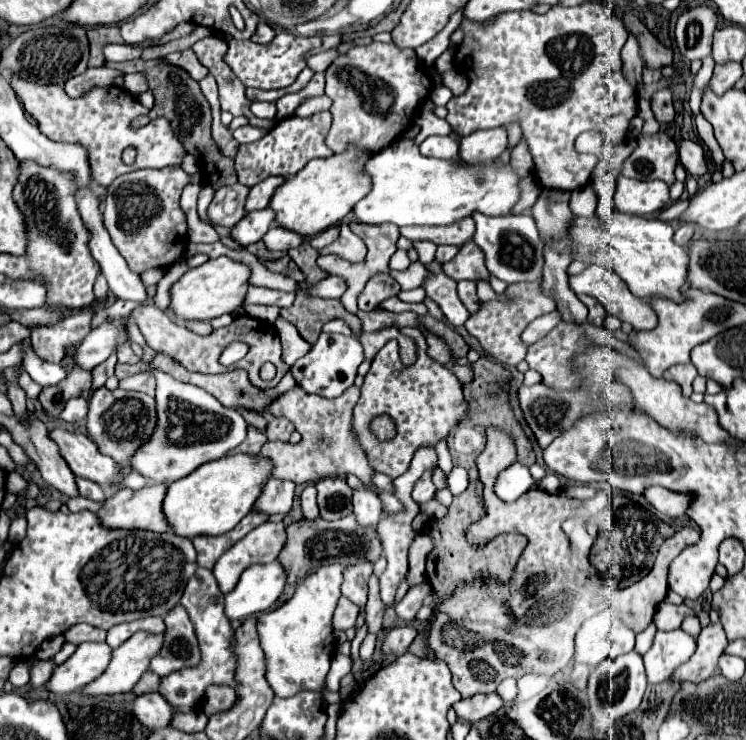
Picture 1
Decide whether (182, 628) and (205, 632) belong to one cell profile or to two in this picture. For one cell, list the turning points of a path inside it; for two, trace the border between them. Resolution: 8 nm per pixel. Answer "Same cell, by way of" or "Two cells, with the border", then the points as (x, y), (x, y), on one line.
Two cells, with the border (182, 669), (195, 668), (196, 665), (199, 665), (201, 653), (194, 626), (190, 621), (186, 608), (180, 604)

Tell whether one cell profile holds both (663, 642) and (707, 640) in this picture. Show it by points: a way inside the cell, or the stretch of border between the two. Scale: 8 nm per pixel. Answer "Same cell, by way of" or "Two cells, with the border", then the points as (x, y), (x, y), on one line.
Two cells, with the border (669, 680), (674, 669), (688, 661), (691, 654), (694, 654), (694, 651), (696, 651), (696, 638)

